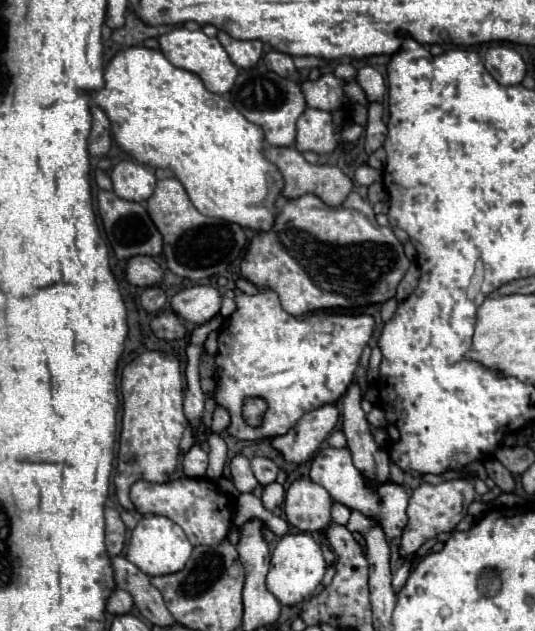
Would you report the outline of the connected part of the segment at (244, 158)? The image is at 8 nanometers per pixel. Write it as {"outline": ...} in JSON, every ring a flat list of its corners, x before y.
{"outline":[[132,46,120,50,104,70,104,88,92,92,92,100,106,112,112,134,118,146,134,156,138,162,152,168,168,168,182,182,188,198,204,216,216,216,250,228,252,232,268,232,278,216,276,200,284,188,280,170,264,158,264,130,248,122,224,96,212,94,204,88,202,80,182,68,172,66,160,50]]}

